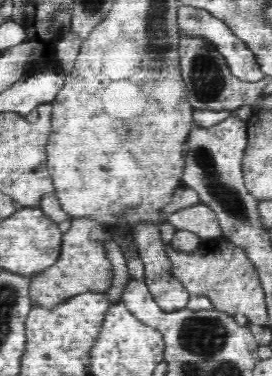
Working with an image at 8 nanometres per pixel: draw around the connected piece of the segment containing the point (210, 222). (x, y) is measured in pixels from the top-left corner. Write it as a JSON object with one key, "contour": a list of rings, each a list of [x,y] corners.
{"contour":[[[204,203],[173,212],[167,222],[176,229],[194,232],[201,240],[219,238],[225,234],[218,213]]]}

